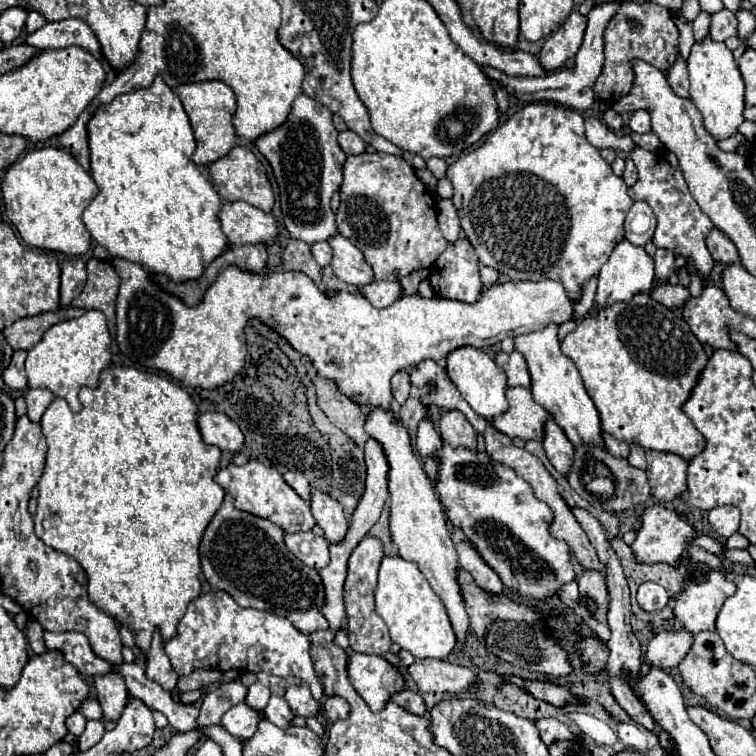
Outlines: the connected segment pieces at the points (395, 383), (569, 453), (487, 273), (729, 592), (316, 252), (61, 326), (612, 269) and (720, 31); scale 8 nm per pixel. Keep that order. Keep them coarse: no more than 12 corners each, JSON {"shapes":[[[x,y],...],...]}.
{"shapes":[[[405,370],[391,378],[393,398],[403,404],[409,398],[411,382]],[[553,422],[545,424],[543,448],[555,470],[567,476],[573,444]],[[479,264],[481,280],[493,286],[499,280],[499,272]],[[709,570],[675,598],[677,622],[693,634],[715,630],[735,582]],[[329,242],[311,246],[319,266],[327,266],[333,258]],[[99,310],[51,326],[29,350],[29,388],[73,412],[111,364]],[[623,240],[601,268],[597,308],[653,288],[653,258]],[[731,10],[711,14],[711,38],[737,36],[737,18]]]}

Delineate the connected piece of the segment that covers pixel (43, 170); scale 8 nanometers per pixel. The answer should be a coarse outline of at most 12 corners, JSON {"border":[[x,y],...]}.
{"border":[[63,148],[5,174],[7,218],[27,246],[81,256],[99,188]]}

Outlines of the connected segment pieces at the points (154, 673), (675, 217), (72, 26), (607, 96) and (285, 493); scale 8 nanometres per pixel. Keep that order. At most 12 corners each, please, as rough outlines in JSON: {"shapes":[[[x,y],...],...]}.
{"shapes":[[[153,634],[145,672],[163,690],[177,686],[177,674]],[[635,146],[629,188],[657,216],[653,244],[687,258],[701,282],[713,272],[705,246],[713,222],[683,174]],[[81,18],[47,22],[27,36],[41,50],[81,46],[107,70],[93,30]],[[653,2],[619,8],[605,30],[595,98],[629,94],[641,58],[667,74],[679,32]],[[249,460],[215,482],[239,510],[285,532],[315,526],[277,470]]]}

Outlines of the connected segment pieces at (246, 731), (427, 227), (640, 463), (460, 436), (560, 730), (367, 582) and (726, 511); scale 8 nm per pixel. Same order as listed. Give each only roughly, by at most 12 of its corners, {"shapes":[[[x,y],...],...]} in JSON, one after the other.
{"shapes":[[[245,702],[223,716],[229,734],[247,740],[263,712]],[[391,154],[347,156],[339,234],[375,280],[429,268],[435,198]],[[631,444],[629,464],[635,468],[647,468],[645,450]],[[459,410],[443,414],[441,438],[477,450],[477,432]],[[555,718],[535,722],[547,746],[559,740],[581,740]],[[363,538],[349,556],[345,612],[355,652],[393,646],[373,590],[381,540]],[[735,506],[709,512],[709,524],[725,540],[739,530]]]}

